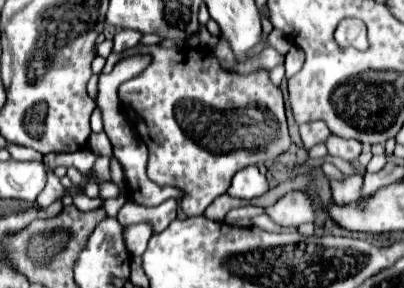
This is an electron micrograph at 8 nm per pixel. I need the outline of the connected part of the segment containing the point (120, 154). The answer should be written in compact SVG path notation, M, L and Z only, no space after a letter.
M132 55L132 57L124 57L120 59L120 63L114 65L112 73L102 73L100 75L100 81L98 81L98 95L96 95L96 105L102 113L102 123L104 123L104 133L108 135L112 147L114 147L114 157L122 163L124 167L124 173L126 173L126 181L128 181L128 195L130 195L130 201L138 203L138 205L160 205L162 201L166 199L178 199L178 197L184 197L184 191L176 189L176 187L170 187L170 185L156 185L154 181L148 179L146 175L146 161L148 161L148 149L144 145L144 141L140 139L140 135L136 135L136 129L130 125L128 117L124 115L122 111L122 105L120 105L120 99L118 99L118 85L122 85L124 81L136 77L136 73L142 73L144 67L148 67L152 61L150 55Z

